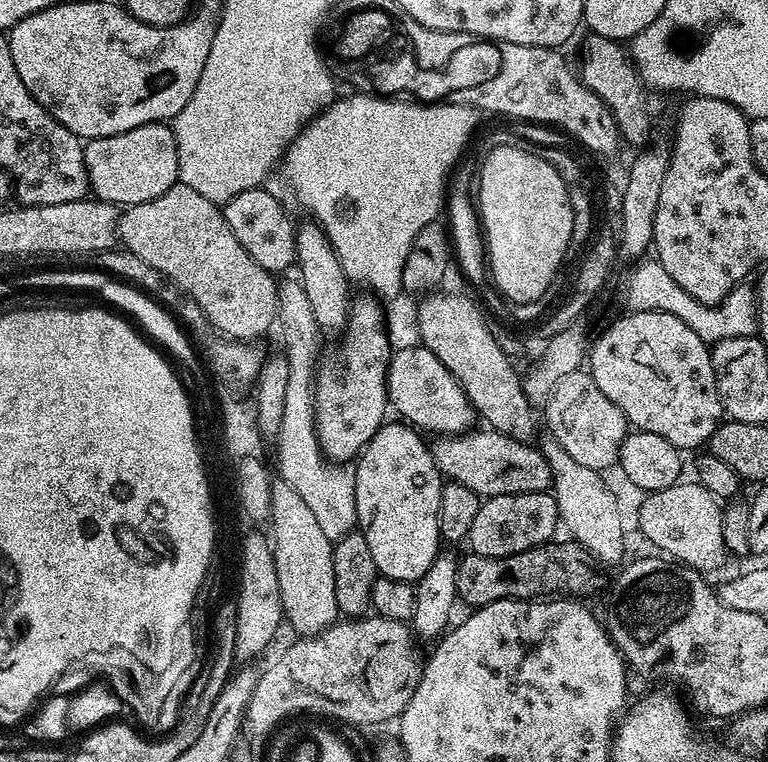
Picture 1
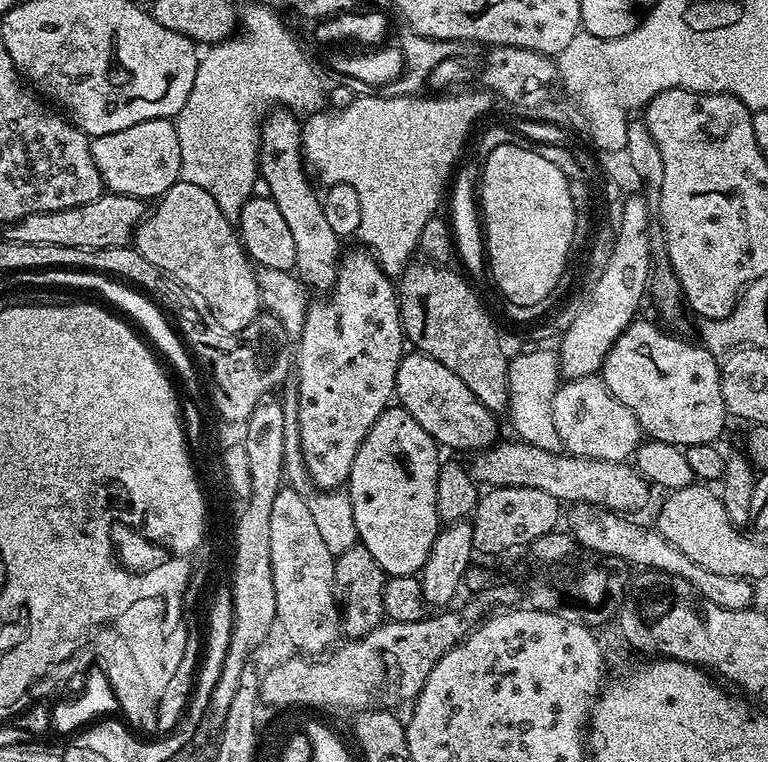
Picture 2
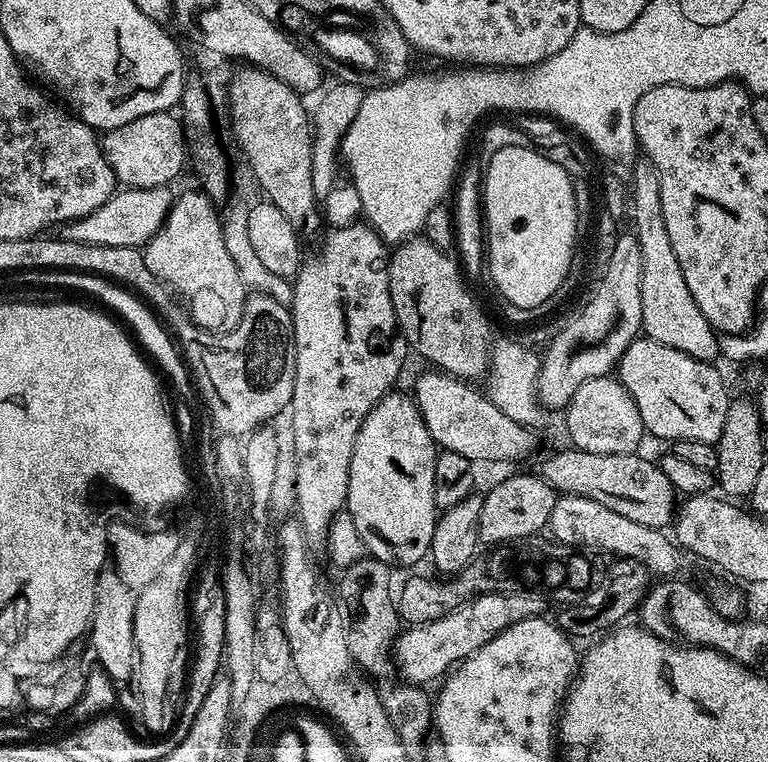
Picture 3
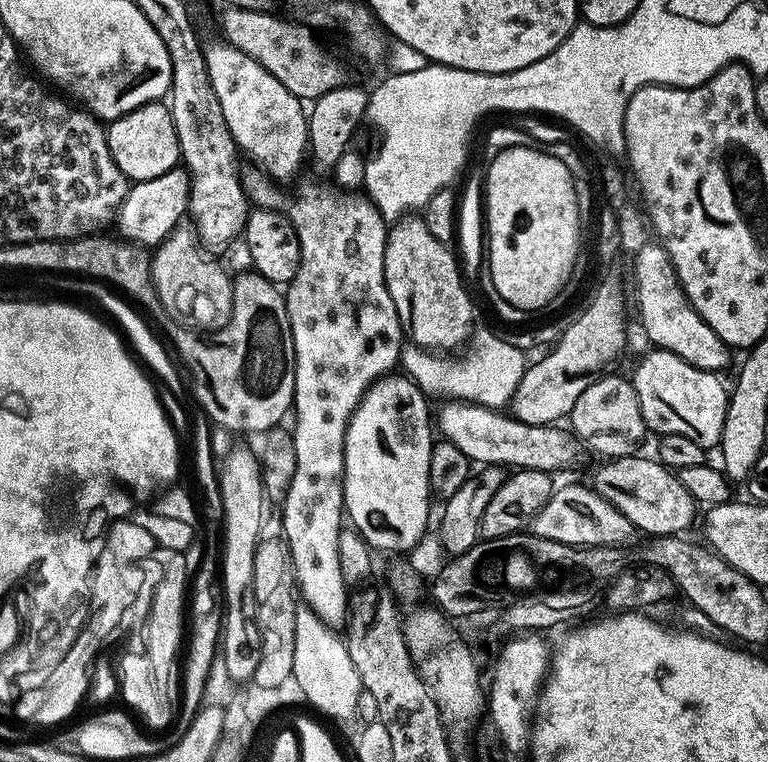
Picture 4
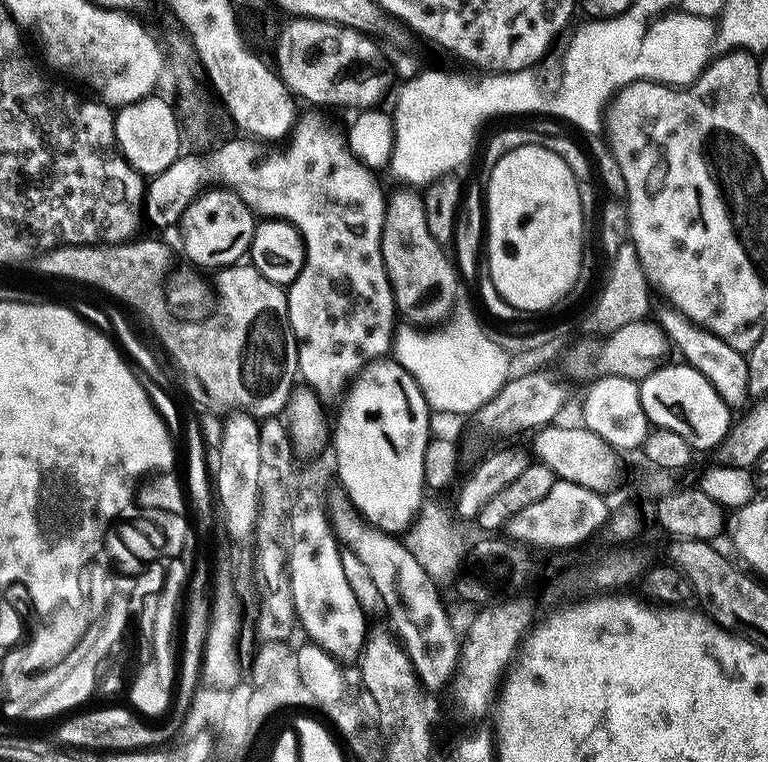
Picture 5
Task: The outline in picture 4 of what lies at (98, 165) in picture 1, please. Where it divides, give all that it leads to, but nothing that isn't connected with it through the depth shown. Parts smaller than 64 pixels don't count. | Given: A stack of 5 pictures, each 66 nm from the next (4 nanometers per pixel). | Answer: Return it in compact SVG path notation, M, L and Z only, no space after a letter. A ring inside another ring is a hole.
M167 103L147 104L122 118L111 121L106 128L110 154L129 181L149 180L166 174L181 163L178 134Z

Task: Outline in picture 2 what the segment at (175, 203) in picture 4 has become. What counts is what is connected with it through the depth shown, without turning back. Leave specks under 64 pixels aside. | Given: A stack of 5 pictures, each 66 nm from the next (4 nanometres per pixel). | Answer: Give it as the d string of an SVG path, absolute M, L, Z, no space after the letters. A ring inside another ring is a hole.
M102 194L94 202L70 210L43 212L27 216L25 220L11 225L6 236L9 240L30 242L34 246L70 246L71 248L109 248L131 245L136 227L146 215L145 201L137 196Z

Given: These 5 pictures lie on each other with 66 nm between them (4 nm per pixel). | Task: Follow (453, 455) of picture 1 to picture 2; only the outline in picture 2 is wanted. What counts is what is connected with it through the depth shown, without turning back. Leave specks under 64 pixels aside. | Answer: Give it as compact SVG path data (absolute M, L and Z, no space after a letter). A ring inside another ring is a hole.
M497 442L491 448L477 451L471 457L470 471L473 480L484 486L530 486L530 490L543 490L554 498L572 506L595 506L617 514L636 514L648 504L650 485L631 463L619 460L590 460L585 456L561 454L550 450L538 450L523 442L503 444Z

